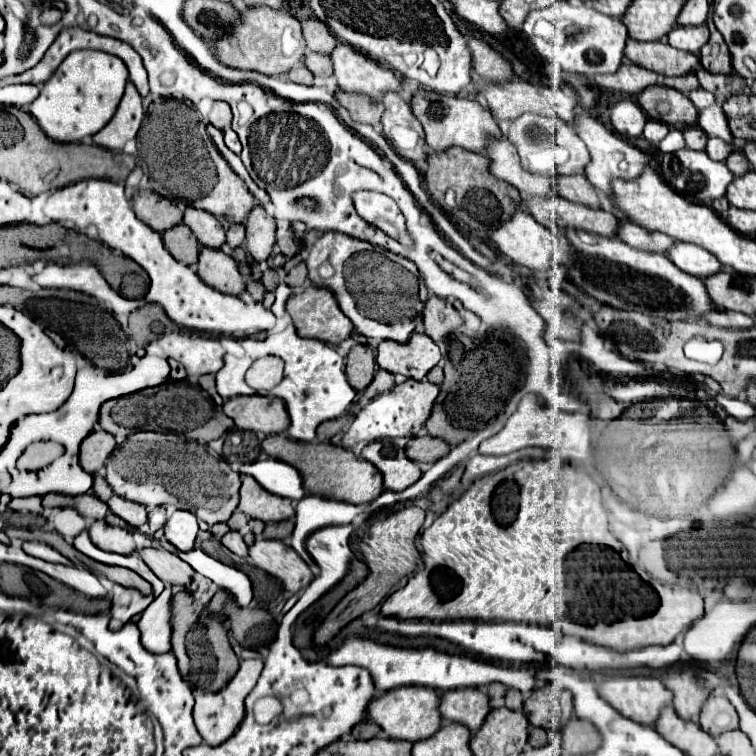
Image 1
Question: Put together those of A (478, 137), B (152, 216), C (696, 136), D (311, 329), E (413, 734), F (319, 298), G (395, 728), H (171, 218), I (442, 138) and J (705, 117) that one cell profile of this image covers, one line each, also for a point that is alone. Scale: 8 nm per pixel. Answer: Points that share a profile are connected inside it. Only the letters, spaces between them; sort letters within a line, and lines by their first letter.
A I
B H
C
D F
E G
J

